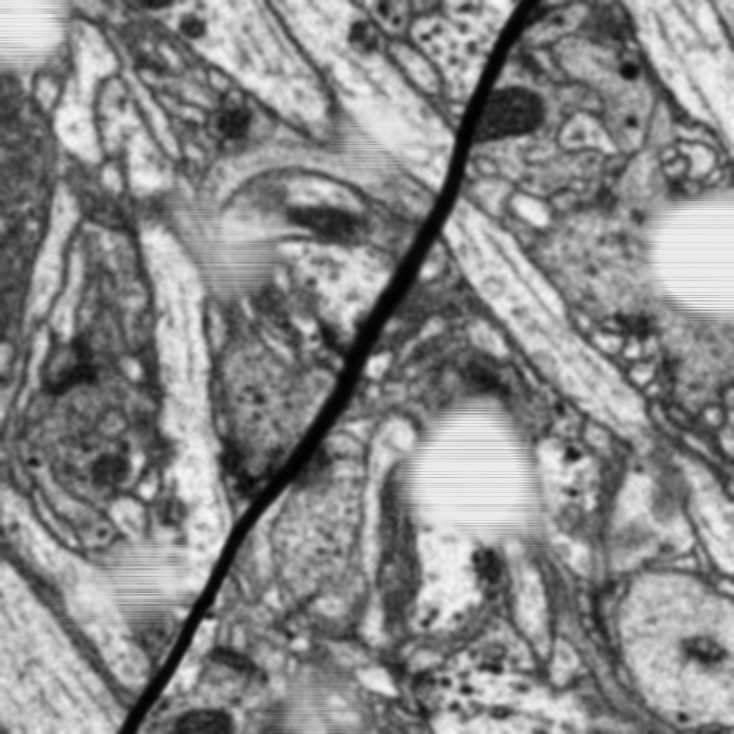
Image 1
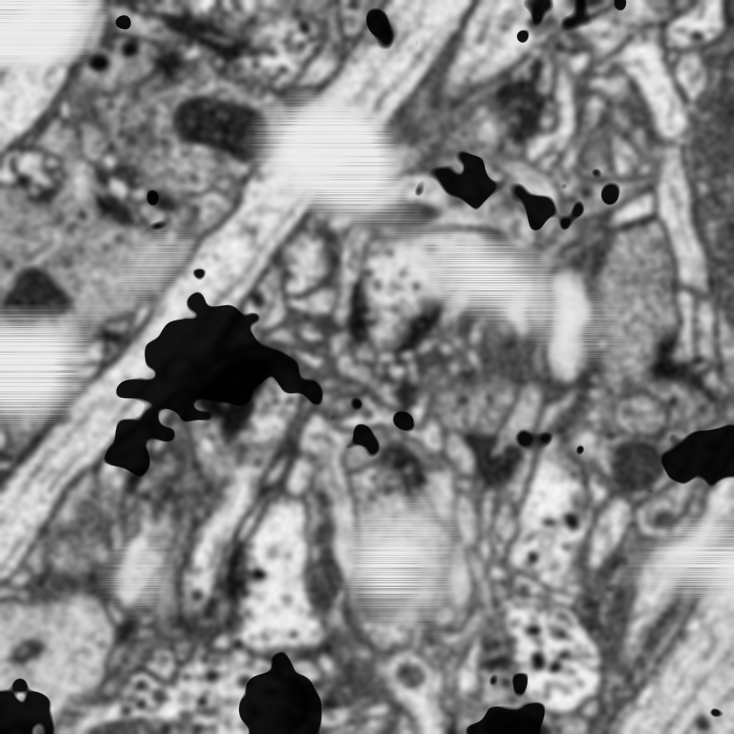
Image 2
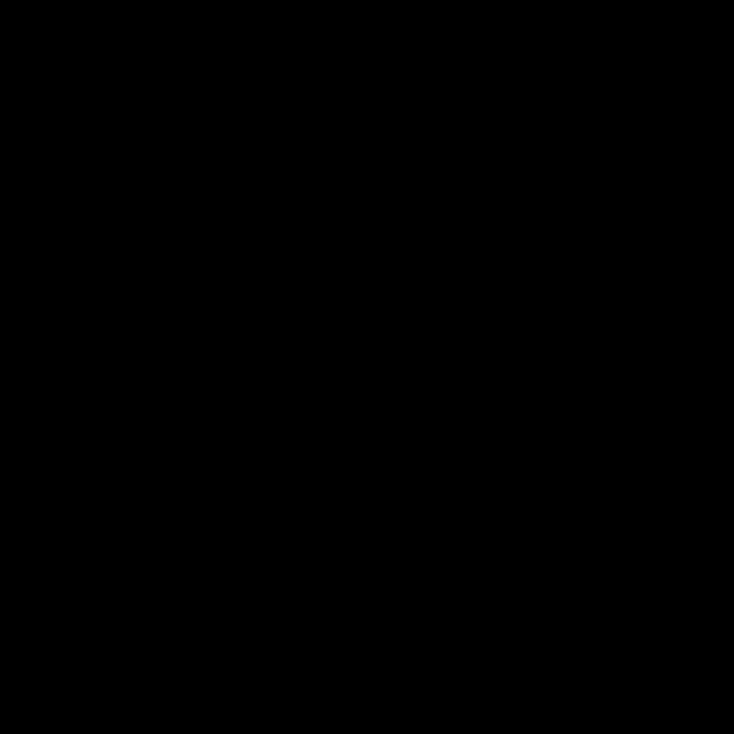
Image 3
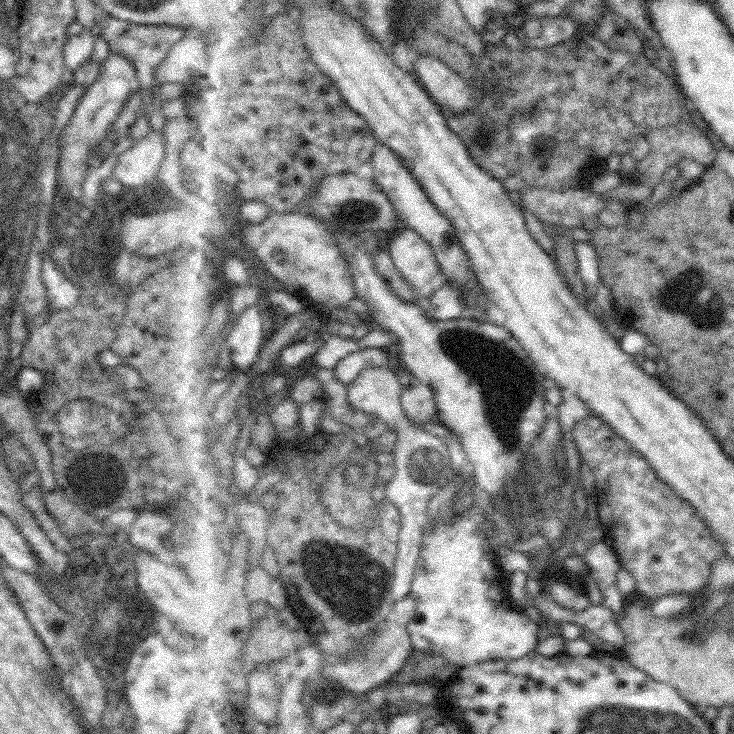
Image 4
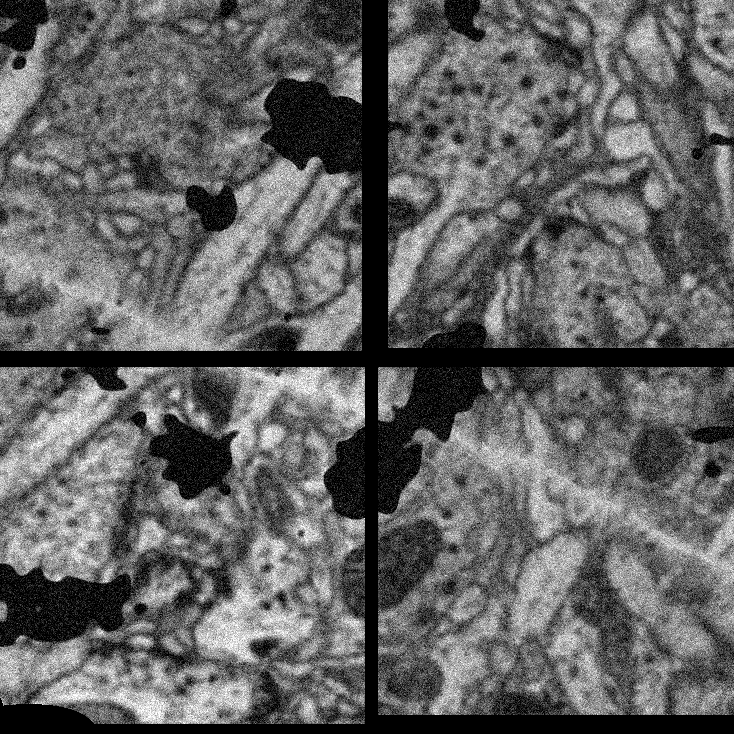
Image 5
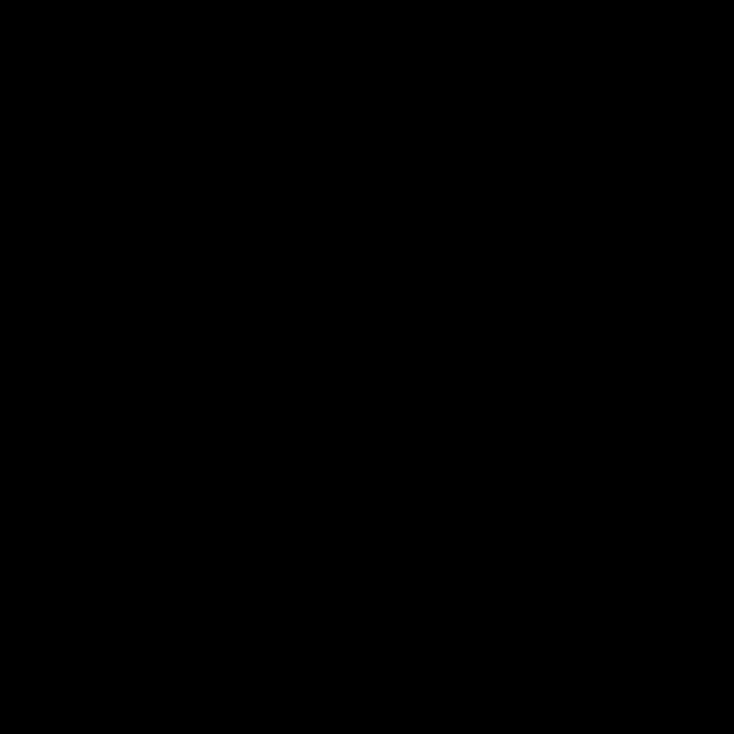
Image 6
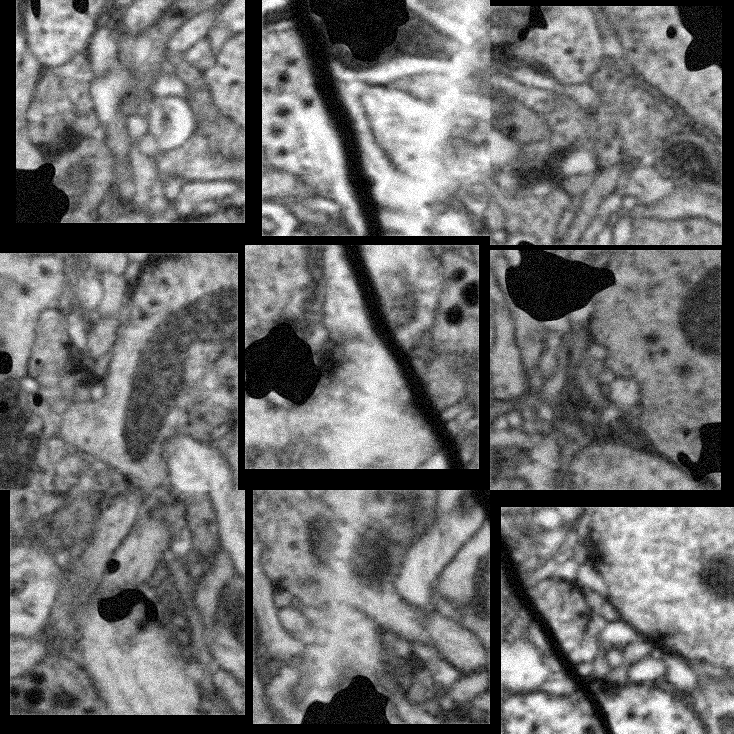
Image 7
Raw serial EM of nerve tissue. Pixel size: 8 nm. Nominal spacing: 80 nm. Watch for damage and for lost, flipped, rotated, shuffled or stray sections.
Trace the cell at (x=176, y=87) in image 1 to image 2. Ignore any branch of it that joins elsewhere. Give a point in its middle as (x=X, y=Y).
(x=641, y=57)

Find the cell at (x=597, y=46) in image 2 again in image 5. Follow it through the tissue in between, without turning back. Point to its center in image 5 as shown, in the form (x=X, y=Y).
(x=607, y=13)

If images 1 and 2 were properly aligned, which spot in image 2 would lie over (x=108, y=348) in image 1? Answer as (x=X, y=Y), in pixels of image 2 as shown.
(x=637, y=342)

